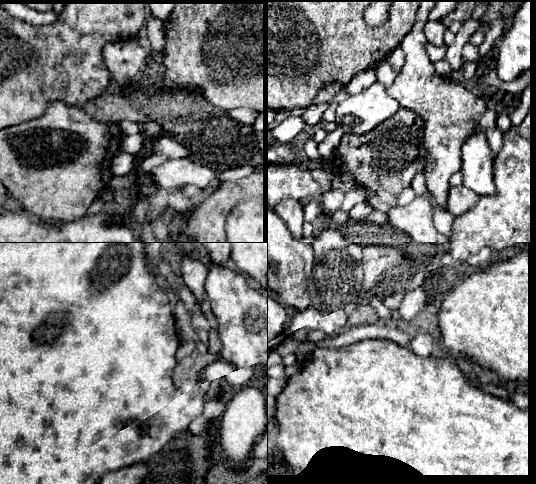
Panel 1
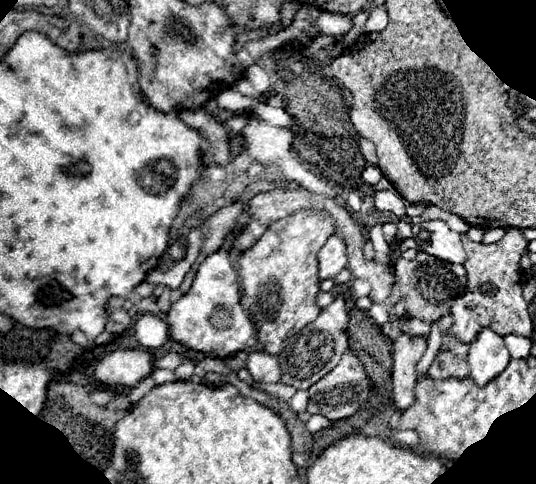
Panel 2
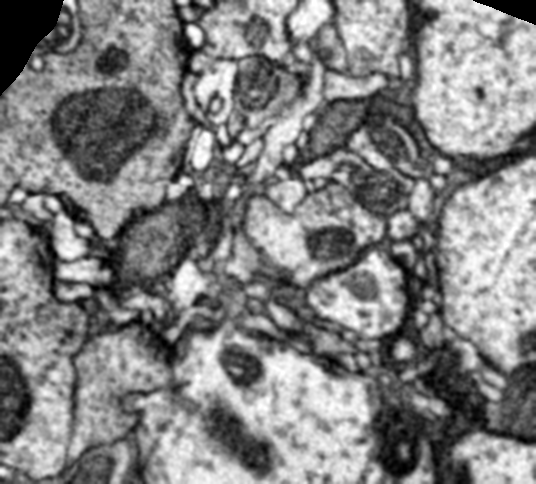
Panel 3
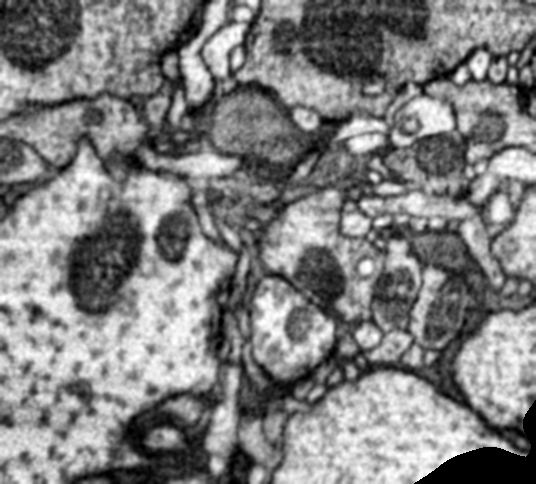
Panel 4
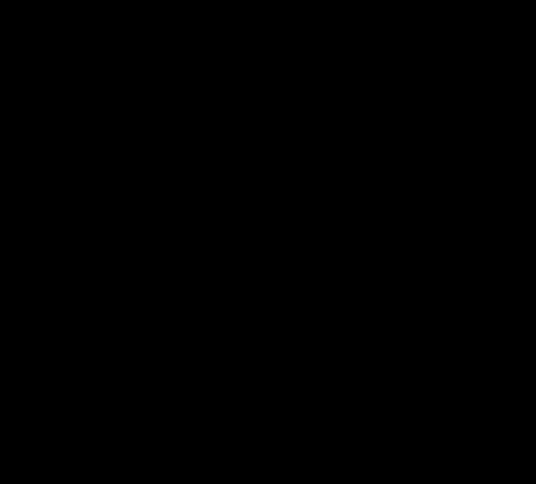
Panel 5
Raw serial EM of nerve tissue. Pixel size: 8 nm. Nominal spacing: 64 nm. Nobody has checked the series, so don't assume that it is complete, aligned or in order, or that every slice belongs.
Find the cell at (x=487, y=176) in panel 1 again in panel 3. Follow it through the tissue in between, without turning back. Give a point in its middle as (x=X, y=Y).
(x=308, y=18)

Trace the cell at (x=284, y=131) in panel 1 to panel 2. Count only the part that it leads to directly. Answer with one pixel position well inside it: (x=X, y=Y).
(x=389, y=201)

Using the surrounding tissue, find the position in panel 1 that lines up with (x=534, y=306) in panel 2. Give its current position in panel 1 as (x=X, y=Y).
(x=476, y=87)

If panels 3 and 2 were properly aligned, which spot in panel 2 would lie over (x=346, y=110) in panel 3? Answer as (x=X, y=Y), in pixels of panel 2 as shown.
(x=384, y=360)

